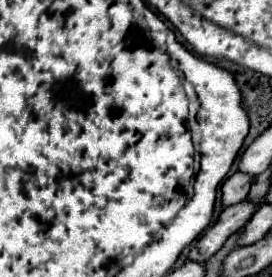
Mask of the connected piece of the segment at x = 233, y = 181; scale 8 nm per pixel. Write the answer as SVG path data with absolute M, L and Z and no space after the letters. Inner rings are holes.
M234 173L222 185L222 207L230 207L242 203L248 197L252 177L246 173Z

